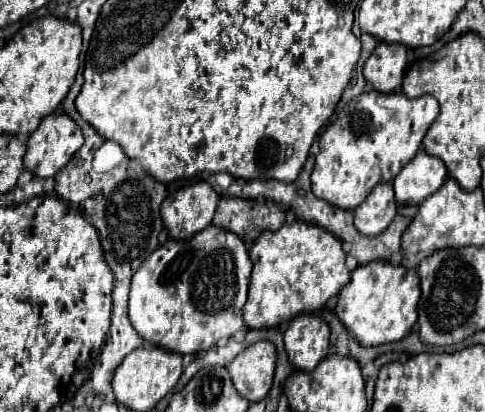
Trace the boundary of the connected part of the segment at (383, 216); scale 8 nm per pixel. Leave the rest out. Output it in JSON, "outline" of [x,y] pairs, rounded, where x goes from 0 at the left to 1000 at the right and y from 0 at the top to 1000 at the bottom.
{"outline":[[[784,447],[763,476],[730,510],[730,549],[751,573],[788,568],[816,524],[808,447]]]}

